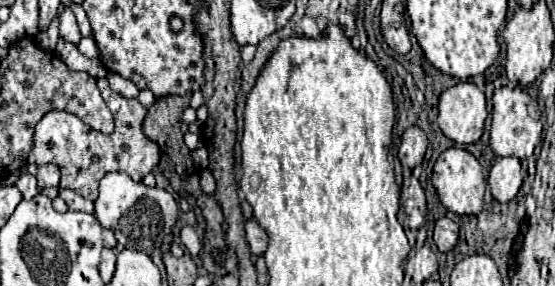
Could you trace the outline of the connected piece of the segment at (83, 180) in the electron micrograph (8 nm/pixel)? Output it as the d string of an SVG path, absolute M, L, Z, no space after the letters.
M98 78L98 90L108 104L108 108L114 114L116 130L112 134L102 134L86 126L78 116L62 110L50 110L44 114L44 118L36 124L34 132L34 146L28 156L28 162L34 162L38 166L44 164L56 164L62 172L60 186L70 188L82 198L94 200L98 196L98 184L102 176L108 172L124 172L132 180L140 182L148 172L154 170L154 166L160 160L160 148L156 142L148 140L142 132L142 120L146 116L146 108L136 98L124 98L116 94L106 78Z

